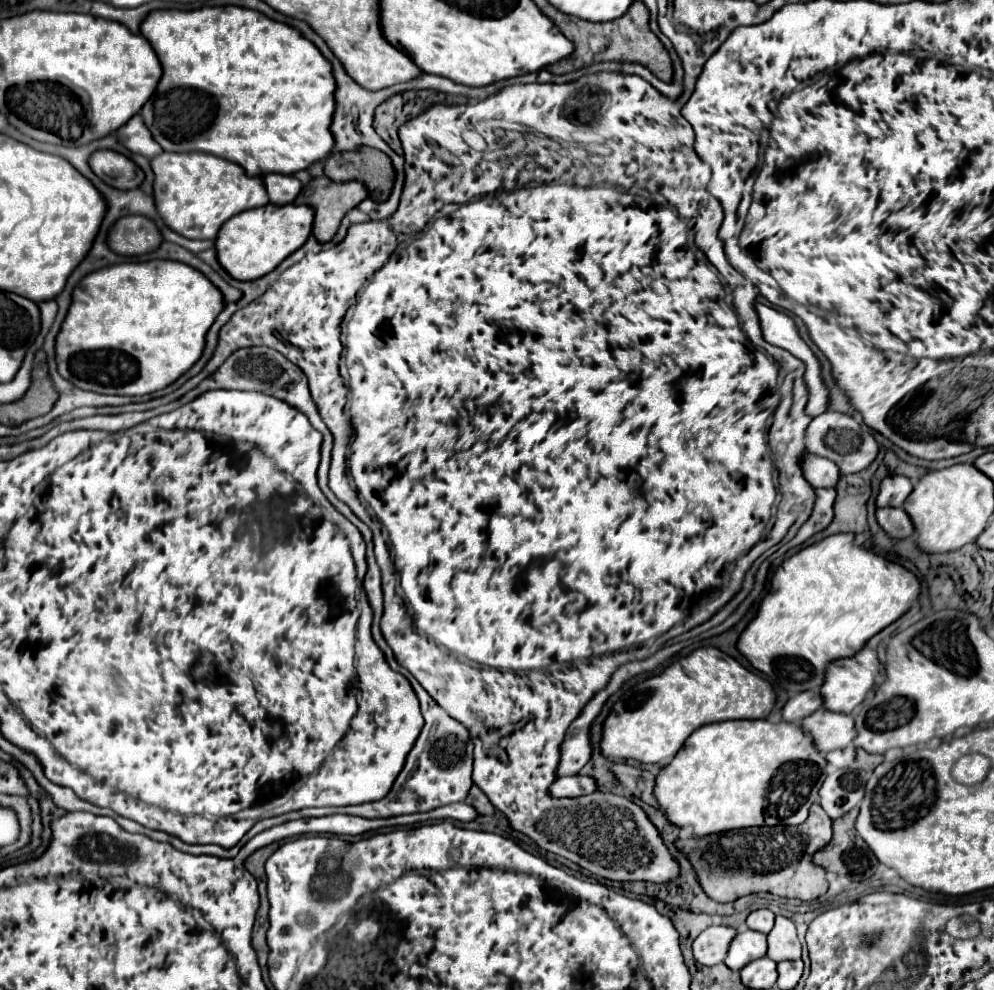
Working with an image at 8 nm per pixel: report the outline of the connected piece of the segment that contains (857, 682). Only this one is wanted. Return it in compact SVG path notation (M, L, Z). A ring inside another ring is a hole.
M864 647L854 657L832 661L822 685L824 707L838 713L852 713L874 687L878 667L878 655L870 647Z

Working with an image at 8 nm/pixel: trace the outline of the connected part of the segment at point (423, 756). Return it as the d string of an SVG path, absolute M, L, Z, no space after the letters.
M406 677L410 681L410 685L414 687L420 705L422 705L422 713L426 719L426 725L420 733L420 737L416 739L412 751L408 753L406 765L400 771L396 783L392 785L390 793L374 803L362 803L362 805L348 805L348 807L320 807L320 809L302 809L302 811L292 811L292 813L284 813L278 817L270 817L264 821L258 821L244 837L242 841L250 841L254 835L262 833L264 829L270 829L274 825L292 821L292 819L304 819L304 817L320 817L320 815L332 815L332 813L348 813L348 815L360 815L360 817L368 817L368 819L378 819L378 817L396 817L396 815L410 815L410 813L420 813L420 811L430 811L442 805L450 805L450 803L458 803L464 801L470 787L472 787L472 741L468 735L468 729L456 721L454 717L448 717L448 713L428 695L428 691L412 677Z

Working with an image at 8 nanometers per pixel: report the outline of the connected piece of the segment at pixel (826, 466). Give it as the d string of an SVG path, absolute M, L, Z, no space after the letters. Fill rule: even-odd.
M808 455L804 459L804 477L806 481L820 489L820 487L836 487L836 479L840 479L840 469L836 463L818 457L818 455Z

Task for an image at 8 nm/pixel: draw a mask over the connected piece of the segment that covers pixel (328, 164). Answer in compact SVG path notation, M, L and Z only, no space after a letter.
M370 147L354 153L332 153L324 161L324 175L336 183L360 179L360 183L368 187L370 199L376 203L384 203L392 193L396 169L390 161L382 159L386 159L386 155Z

